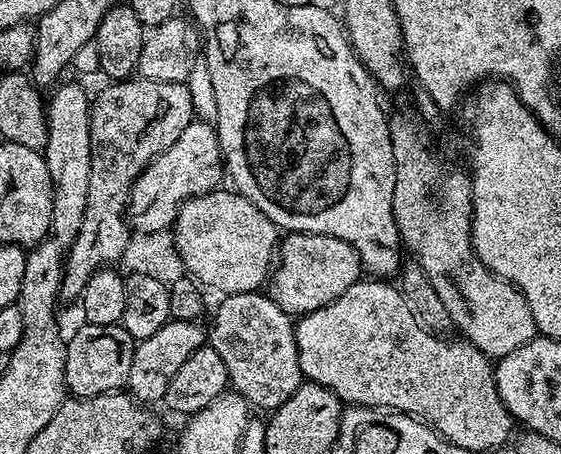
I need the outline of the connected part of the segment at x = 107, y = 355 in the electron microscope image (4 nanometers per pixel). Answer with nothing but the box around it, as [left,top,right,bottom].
[66,322,135,399]

